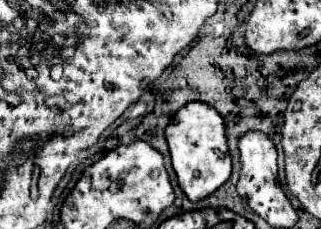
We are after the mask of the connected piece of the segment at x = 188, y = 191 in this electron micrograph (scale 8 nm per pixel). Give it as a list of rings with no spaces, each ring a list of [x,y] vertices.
[[[189,102],[169,122],[165,128],[165,138],[169,144],[173,170],[177,172],[179,186],[191,202],[207,198],[231,176],[231,158],[225,140],[225,122],[219,112],[207,102]]]

